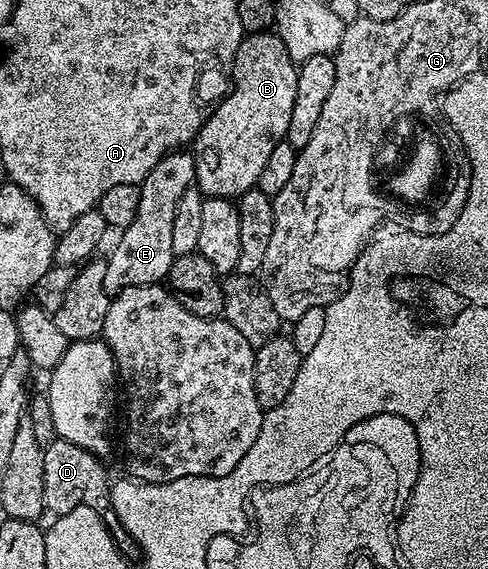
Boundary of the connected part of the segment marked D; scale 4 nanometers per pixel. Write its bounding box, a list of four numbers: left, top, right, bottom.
[43,439,111,515]

